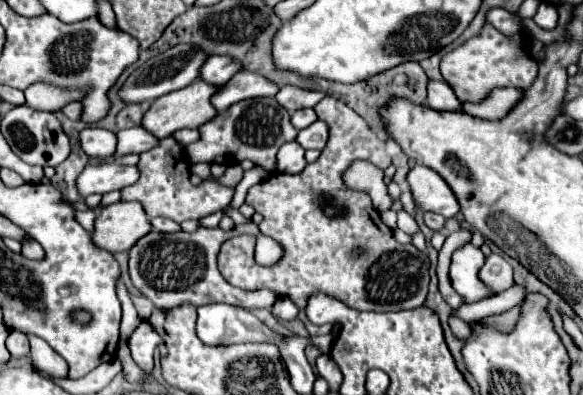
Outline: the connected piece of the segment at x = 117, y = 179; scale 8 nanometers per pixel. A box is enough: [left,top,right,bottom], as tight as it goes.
[78,163,138,197]

